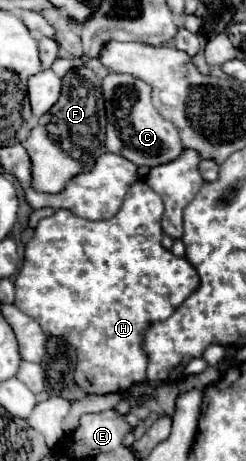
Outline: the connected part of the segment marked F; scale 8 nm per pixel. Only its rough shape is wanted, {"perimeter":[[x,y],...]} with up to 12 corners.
{"perimeter":[[62,78],[24,144],[32,188],[58,194],[106,152],[100,80]]}

